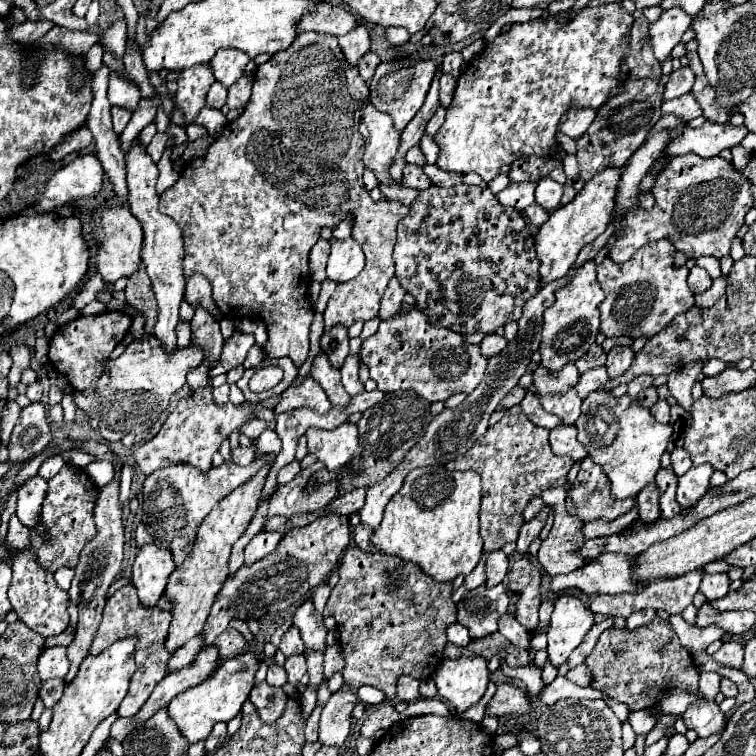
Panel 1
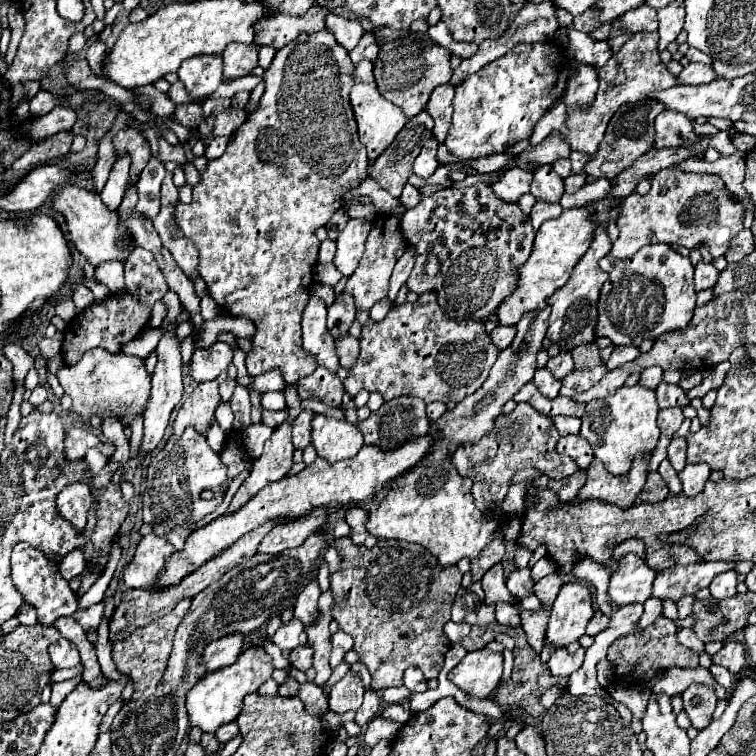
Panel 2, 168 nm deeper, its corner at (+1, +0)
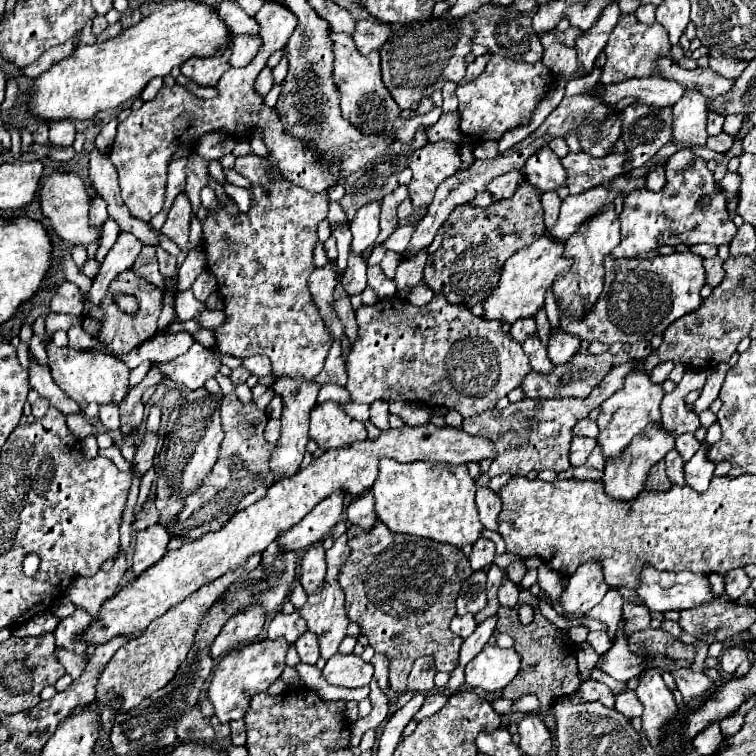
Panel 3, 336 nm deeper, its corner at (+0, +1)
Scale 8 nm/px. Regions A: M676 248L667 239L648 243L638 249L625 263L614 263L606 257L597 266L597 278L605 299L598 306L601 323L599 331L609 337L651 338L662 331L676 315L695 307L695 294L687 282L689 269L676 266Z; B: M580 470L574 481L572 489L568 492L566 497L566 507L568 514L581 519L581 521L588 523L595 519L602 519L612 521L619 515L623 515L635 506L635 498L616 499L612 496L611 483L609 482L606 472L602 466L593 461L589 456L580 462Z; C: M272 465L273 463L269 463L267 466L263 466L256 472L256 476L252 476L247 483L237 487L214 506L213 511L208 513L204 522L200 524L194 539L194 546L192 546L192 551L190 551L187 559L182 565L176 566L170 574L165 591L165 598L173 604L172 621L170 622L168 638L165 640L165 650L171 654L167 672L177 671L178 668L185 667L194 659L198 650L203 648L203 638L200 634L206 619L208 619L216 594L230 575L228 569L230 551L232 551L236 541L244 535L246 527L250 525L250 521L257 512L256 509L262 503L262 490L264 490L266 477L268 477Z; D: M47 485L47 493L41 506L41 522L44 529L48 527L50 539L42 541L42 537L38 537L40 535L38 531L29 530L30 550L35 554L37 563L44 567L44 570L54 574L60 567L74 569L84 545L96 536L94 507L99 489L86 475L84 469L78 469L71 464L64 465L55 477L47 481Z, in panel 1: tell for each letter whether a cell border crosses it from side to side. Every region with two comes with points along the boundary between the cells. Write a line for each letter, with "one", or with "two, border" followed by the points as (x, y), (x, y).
A: one
B: one
C: two, border (199, 635), (192, 636), (171, 654)
D: one

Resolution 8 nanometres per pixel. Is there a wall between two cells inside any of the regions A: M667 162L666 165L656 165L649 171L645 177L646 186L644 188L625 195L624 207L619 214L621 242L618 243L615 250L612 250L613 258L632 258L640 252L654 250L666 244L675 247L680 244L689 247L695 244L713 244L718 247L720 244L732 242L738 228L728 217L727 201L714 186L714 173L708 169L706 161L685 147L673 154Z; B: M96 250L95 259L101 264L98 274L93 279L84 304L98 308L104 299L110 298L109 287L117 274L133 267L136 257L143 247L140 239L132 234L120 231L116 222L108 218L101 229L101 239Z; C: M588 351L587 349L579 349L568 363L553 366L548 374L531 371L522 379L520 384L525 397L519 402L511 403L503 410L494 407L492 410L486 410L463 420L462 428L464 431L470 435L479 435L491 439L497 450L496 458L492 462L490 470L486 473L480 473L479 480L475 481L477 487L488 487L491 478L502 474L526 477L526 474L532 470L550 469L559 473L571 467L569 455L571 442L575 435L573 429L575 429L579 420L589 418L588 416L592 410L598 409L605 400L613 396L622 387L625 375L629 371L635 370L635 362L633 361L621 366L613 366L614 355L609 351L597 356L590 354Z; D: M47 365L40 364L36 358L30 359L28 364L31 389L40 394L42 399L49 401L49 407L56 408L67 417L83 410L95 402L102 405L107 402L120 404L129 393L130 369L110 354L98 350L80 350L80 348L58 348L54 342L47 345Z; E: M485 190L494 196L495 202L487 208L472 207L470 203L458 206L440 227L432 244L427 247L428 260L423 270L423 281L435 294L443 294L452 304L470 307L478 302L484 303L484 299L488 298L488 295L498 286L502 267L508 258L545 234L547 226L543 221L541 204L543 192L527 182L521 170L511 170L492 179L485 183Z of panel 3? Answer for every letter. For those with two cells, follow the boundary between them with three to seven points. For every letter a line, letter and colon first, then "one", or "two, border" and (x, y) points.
A: two, border (665, 165), (664, 185), (658, 191), (645, 188)
B: two, border (121, 231), (117, 235), (115, 242), (106, 252), (101, 265)
C: two, border (613, 366), (585, 397), (524, 397)
D: two, border (48, 365), (53, 381), (82, 411)
E: two, border (525, 179), (510, 197), (495, 201)

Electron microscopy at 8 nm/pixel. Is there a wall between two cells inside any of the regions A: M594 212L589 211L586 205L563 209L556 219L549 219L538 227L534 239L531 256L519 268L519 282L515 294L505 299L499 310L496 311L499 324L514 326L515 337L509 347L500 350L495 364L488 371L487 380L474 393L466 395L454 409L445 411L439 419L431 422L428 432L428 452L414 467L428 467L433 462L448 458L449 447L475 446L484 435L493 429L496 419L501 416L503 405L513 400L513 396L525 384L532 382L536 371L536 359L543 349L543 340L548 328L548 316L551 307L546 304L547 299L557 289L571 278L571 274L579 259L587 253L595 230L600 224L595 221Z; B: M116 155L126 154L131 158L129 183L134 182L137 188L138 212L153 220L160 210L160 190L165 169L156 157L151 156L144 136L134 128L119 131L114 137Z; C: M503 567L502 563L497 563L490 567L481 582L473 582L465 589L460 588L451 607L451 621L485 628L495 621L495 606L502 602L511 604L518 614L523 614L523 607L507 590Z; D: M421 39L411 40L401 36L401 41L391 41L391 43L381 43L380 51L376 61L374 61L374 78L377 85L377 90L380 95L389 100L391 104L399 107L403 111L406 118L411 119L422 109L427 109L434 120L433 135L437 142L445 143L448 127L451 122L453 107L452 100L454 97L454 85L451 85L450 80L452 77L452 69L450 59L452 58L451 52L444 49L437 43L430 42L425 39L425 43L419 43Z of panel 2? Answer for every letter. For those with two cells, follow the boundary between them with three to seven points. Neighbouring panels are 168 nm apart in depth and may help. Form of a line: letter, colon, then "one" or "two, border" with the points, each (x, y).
A: two, border (545, 303), (542, 308), (525, 312), (513, 325)
B: two, border (150, 155), (142, 169), (135, 182)
C: two, border (480, 582), (484, 599), (488, 603), (495, 605)
D: two, border (449, 82), (439, 84), (430, 93), (426, 102), (426, 108)

